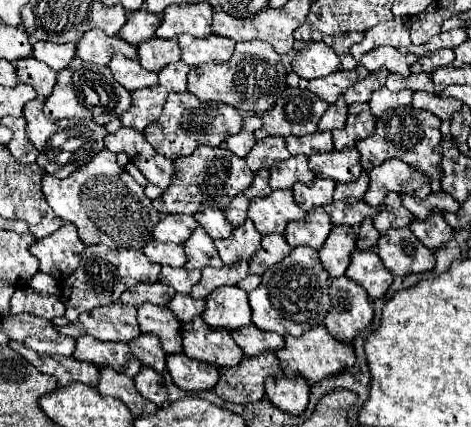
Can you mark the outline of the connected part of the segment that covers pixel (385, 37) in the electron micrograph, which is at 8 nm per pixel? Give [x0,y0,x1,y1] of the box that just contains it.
[351,16,411,62]

